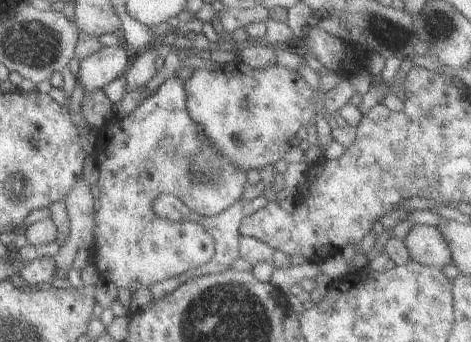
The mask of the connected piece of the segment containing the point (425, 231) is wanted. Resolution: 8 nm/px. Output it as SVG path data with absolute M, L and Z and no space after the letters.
M413 224L403 241L410 259L421 265L443 268L452 263L449 245L437 226Z

